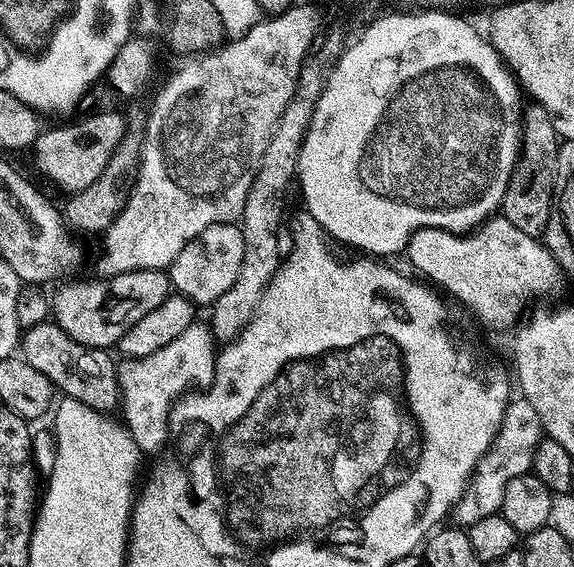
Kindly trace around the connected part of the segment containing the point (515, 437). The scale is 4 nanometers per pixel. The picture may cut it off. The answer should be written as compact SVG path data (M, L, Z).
M514 396L505 408L505 418L499 427L497 438L479 459L477 468L473 470L473 475L465 486L464 495L457 501L455 517L457 513L458 526L468 527L479 523L479 519L487 519L487 515L500 513L503 491L507 491L507 483L532 470L535 453L544 437L545 428L539 417L539 411L535 411L535 407L531 407L531 403L527 403L525 397Z

